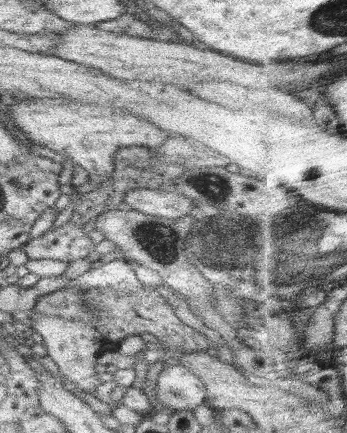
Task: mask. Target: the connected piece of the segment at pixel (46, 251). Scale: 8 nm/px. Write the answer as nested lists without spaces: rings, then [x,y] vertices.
[[[66,222],[60,227],[30,239],[20,248],[28,259],[57,259],[58,261],[87,258],[95,251],[95,244],[82,226]]]

